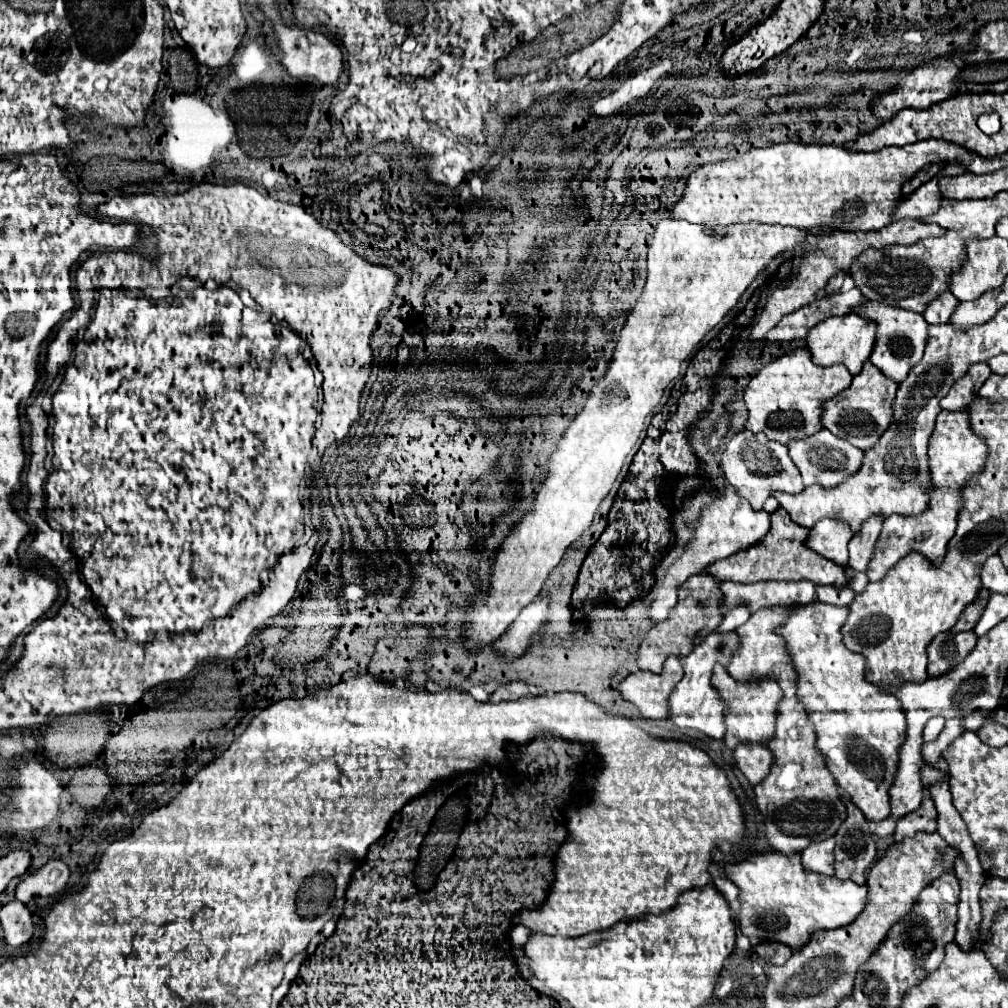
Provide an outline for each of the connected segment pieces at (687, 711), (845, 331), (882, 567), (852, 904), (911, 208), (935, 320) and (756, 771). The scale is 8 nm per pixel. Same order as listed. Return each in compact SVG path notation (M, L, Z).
M711 633L703 639L703 643L699 643L687 657L681 657L685 675L683 679L677 683L677 687L673 689L673 693L669 695L669 717L677 727L687 727L687 729L695 729L715 741L721 741L725 735L725 705L719 699L717 691L711 687L711 669L715 663L721 663L725 667L725 663L729 663L729 659L733 657L733 653L737 651L737 635L731 633Z
M845 315L845 317L829 317L819 321L813 329L805 335L807 349L811 351L811 359L815 365L829 367L843 363L851 375L857 375L863 367L863 363L869 359L875 343L875 323L865 321L859 315Z
M941 411L937 417L937 427L929 439L929 471L933 475L933 499L929 499L929 511L915 517L891 515L885 519L881 535L873 549L873 559L867 567L869 581L879 581L897 561L905 555L917 551L925 555L931 563L939 565L947 553L947 545L955 535L957 513L959 513L959 491L965 481L983 471L987 459L987 445L969 427L969 411Z
M777 851L757 853L753 859L731 863L725 867L727 879L731 879L739 889L739 905L741 911L737 913L737 925L743 935L751 939L751 945L761 943L783 943L789 947L797 947L809 939L811 933L819 929L835 929L849 925L867 905L867 887L857 885L853 881L841 881L837 877L823 877L811 871L805 871L801 863L801 855L781 855Z
M933 177L933 181L927 181L923 185L929 191L917 191L911 195L911 199L903 201L901 207L893 213L893 221L905 219L905 217L927 217L937 213L939 205L941 205L941 195L937 189L937 177Z
M951 291L941 293L937 299L933 299L933 303L929 303L929 307L925 309L925 321L929 325L945 325L949 321L949 315L955 311L957 307L957 299L953 297Z
M755 743L737 745L733 757L737 767L749 779L751 785L761 783L771 769L771 751L767 751L763 745L755 745Z

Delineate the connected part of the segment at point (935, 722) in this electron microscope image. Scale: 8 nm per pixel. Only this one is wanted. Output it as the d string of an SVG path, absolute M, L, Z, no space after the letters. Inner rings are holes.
M943 717L929 719L927 725L925 725L925 729L923 729L923 739L925 741L933 741L943 731L943 725L945 725L945 719Z

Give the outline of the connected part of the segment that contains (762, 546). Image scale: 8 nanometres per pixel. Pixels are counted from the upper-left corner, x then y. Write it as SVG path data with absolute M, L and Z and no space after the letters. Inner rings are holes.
M775 509L771 515L771 527L757 543L757 547L749 547L747 553L731 555L729 559L713 563L713 567L705 569L705 573L713 575L717 581L737 581L737 583L755 583L755 581L813 581L815 585L845 585L845 567L839 567L815 551L805 547L805 539L809 529L793 523L783 509Z

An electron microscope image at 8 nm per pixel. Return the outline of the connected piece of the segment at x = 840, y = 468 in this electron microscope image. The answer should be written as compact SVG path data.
M821 429L817 435L811 435L809 439L799 439L787 445L789 457L793 459L795 467L801 471L805 485L821 485L821 487L837 487L843 479L853 475L861 467L863 451L853 447L849 441L835 437L831 431Z

